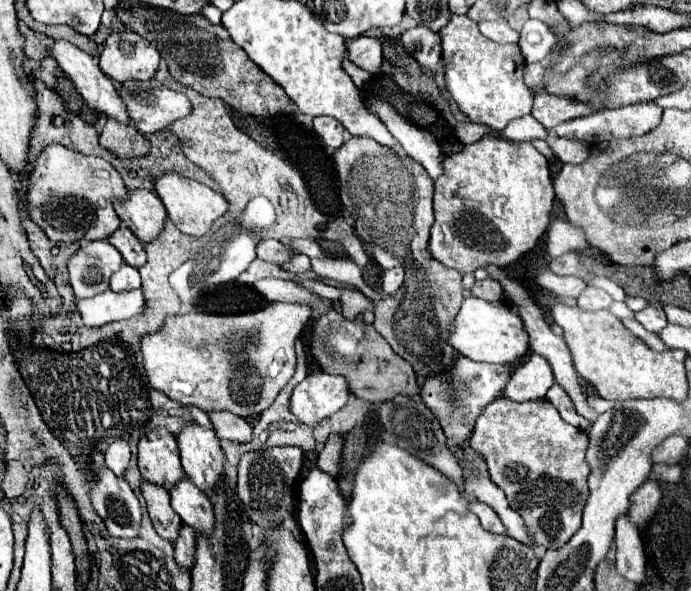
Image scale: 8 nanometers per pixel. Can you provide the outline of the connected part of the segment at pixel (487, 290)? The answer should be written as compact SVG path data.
M485 278L485 280L475 282L475 286L471 288L471 294L477 296L477 298L483 298L487 302L499 302L505 296L501 284L497 280L493 280L493 278Z

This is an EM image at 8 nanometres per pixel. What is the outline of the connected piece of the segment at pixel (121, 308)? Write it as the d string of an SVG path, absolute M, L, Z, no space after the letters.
M105 290L93 298L85 298L77 302L81 318L87 326L103 326L115 320L137 318L145 312L145 296L143 290L129 292L113 292Z

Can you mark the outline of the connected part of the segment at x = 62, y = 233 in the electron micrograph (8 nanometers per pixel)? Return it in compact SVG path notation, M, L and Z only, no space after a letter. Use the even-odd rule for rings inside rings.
M51 144L41 152L35 170L29 176L29 216L55 244L85 240L91 226L95 226L95 240L107 240L121 226L113 200L127 198L129 190L125 188L123 178L107 160L85 156L59 144Z

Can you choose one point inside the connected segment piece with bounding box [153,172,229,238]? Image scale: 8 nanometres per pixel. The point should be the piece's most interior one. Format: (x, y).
(193, 207)

